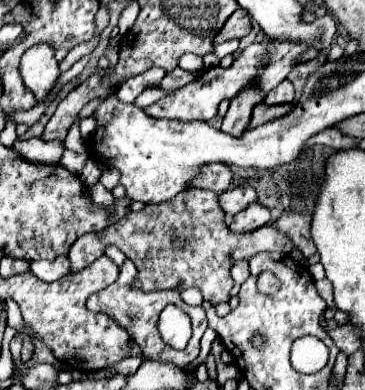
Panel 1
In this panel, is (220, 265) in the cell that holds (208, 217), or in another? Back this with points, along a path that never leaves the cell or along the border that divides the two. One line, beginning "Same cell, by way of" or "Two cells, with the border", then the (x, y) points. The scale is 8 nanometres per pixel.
Same cell, by way of (222, 246)

